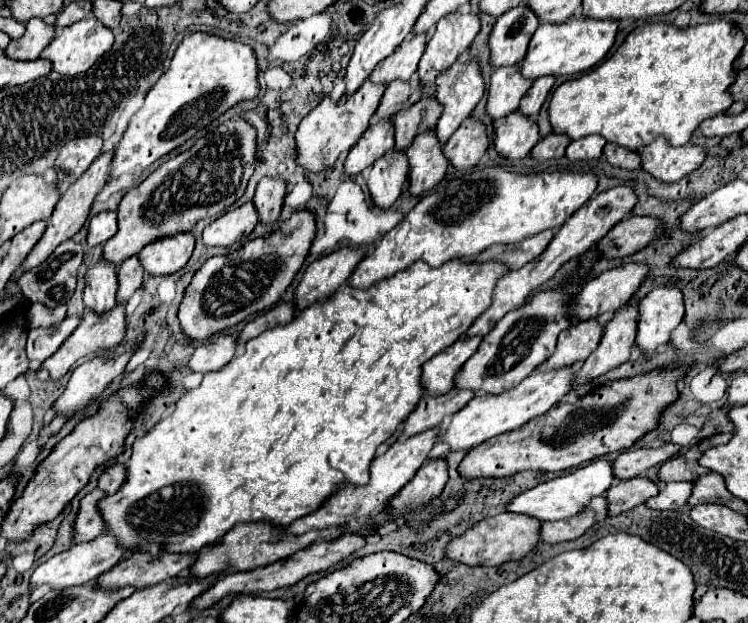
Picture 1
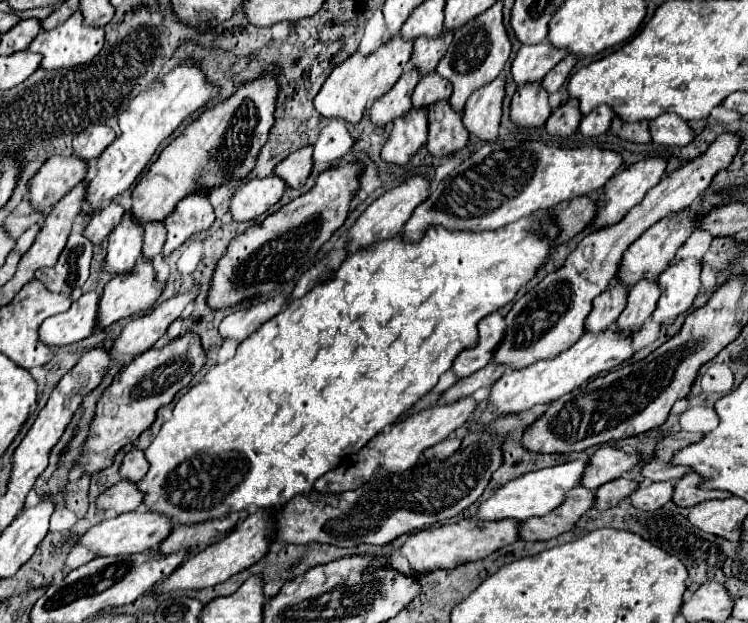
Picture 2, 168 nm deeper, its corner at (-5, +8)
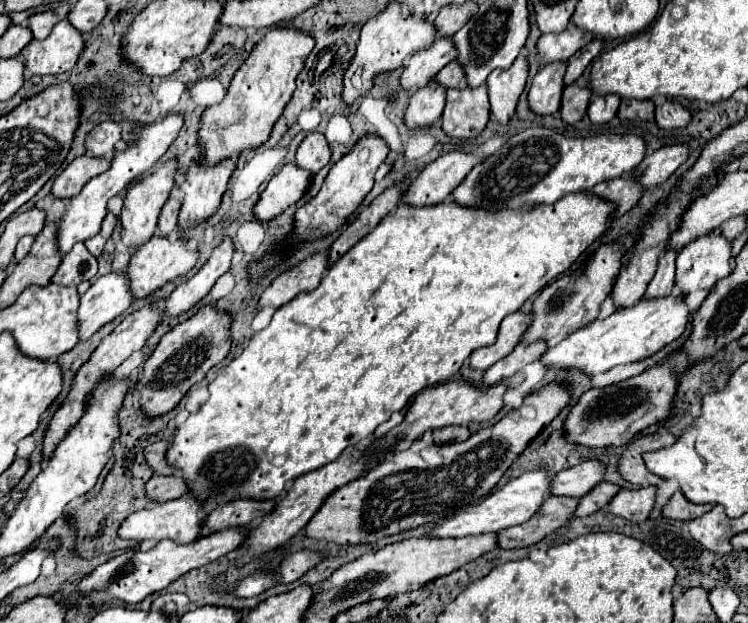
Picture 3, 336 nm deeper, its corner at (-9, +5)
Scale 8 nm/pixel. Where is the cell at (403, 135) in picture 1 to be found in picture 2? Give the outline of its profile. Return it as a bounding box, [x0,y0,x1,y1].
[413,73,453,107]

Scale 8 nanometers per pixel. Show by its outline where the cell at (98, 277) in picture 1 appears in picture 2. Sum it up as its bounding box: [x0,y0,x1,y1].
[105,211,143,275]

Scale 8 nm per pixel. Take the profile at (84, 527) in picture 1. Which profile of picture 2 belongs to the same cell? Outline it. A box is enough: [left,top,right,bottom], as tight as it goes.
[97,479,145,513]

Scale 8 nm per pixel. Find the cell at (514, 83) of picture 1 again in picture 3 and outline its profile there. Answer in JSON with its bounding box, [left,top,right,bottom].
[537,26,591,66]

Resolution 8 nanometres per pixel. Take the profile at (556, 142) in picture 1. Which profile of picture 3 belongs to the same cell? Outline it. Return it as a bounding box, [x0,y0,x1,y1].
[561,84,593,124]

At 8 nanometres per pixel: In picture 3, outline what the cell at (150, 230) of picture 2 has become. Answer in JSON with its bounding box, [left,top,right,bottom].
[157,196,181,238]

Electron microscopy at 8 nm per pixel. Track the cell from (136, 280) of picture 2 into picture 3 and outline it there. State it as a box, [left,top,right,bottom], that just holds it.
[127,236,197,298]

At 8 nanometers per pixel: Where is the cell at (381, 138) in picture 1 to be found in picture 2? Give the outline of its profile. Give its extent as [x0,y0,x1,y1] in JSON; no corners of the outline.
[371,69,419,125]

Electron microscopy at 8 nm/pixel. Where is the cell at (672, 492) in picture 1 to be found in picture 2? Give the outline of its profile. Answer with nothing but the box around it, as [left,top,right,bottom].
[629,481,673,511]

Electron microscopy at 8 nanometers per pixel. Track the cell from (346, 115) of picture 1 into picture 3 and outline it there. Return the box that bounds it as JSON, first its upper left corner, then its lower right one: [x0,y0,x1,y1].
[341,2,435,106]

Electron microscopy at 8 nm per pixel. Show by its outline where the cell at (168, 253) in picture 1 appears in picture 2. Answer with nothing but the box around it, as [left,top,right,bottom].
[163,191,215,255]

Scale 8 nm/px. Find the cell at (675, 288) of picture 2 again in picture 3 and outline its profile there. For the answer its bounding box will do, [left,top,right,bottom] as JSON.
[675,234,731,296]

